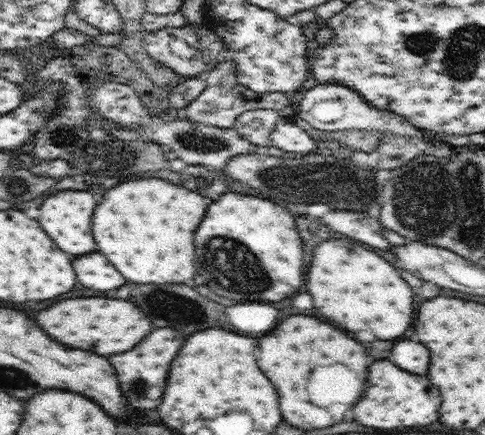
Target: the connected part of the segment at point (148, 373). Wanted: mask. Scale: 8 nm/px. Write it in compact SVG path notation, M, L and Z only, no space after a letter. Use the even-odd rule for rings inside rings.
M156 328L150 336L146 336L144 342L134 346L134 350L110 356L110 364L114 366L114 370L118 374L122 396L128 400L130 406L142 408L142 410L152 410L160 404L164 388L166 388L166 378L168 378L170 364L176 358L178 350L182 348L184 340L186 338L182 338L182 334L178 334L178 330Z

